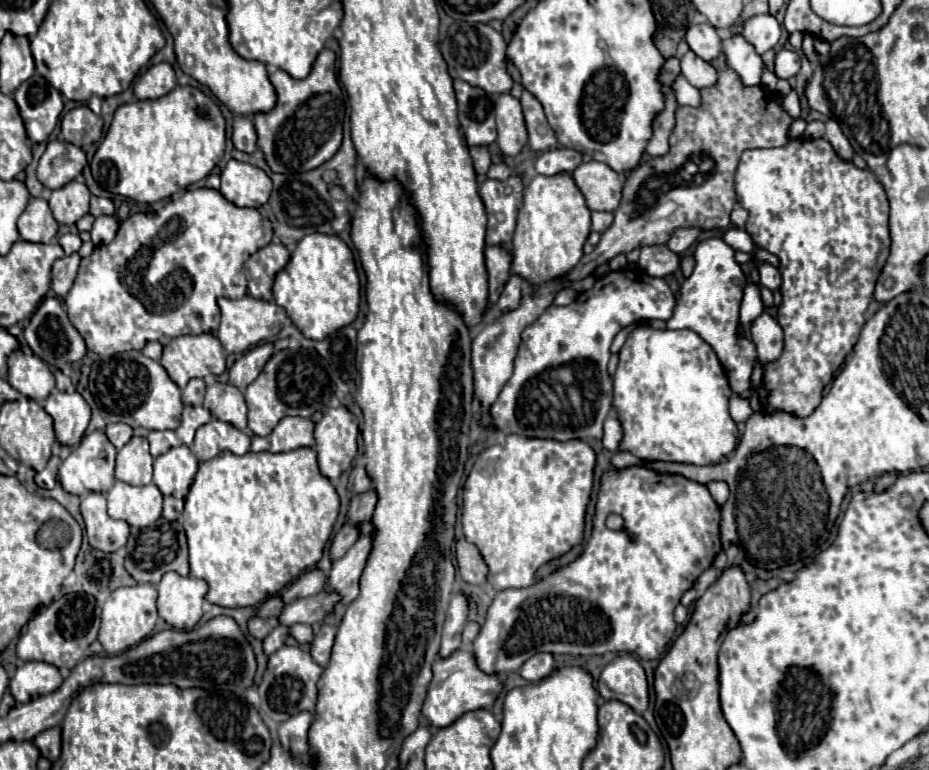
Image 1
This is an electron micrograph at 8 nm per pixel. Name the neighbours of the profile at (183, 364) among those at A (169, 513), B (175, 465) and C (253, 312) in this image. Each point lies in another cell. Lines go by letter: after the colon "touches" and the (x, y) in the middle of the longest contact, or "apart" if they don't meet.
A: apart
B: apart
C: touches (221, 344)

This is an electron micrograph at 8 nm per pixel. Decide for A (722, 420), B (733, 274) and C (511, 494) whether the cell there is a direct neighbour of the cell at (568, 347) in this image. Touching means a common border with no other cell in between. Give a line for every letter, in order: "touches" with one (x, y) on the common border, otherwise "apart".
A: touches (612, 394)
B: touches (673, 308)
C: touches (548, 437)

